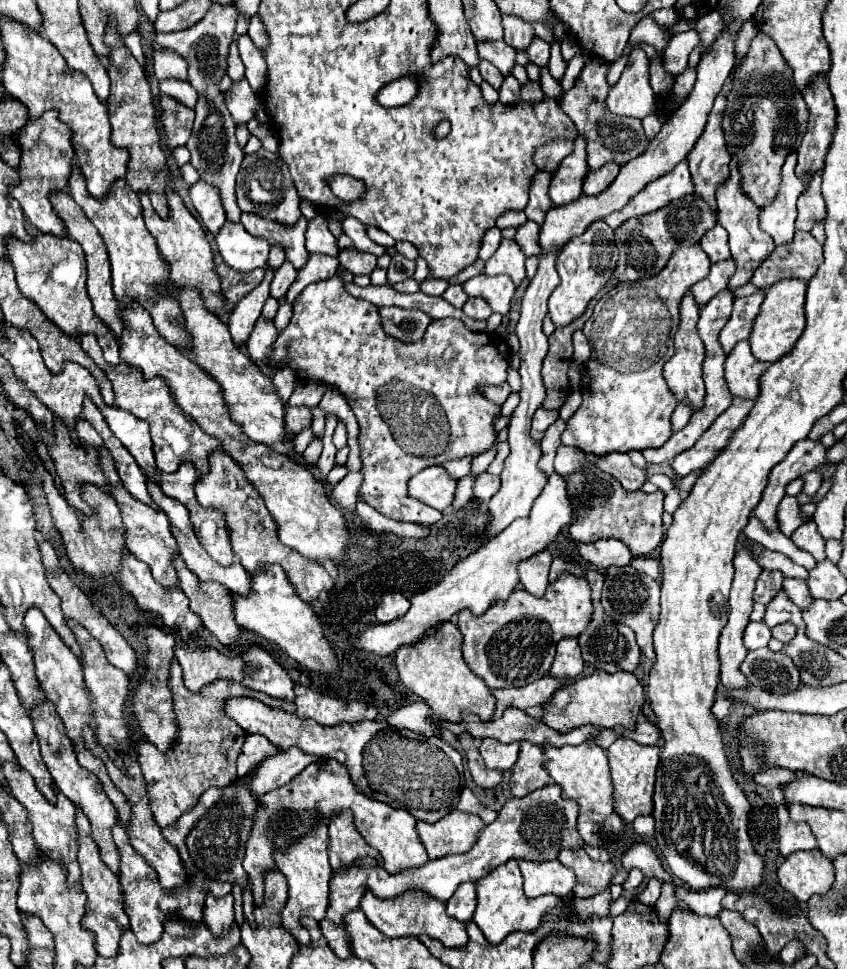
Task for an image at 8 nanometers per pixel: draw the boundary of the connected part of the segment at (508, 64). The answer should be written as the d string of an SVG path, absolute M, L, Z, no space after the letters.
M503 40L477 44L477 50L479 50L479 58L497 66L503 76L509 76L517 64L517 60L515 60L517 52L509 44L505 44Z

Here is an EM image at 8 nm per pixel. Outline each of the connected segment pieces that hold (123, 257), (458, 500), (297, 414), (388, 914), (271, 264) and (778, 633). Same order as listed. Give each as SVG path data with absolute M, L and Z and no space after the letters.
M73 164L73 168L71 168L67 186L69 186L71 198L83 208L85 216L99 230L99 234L107 246L115 298L123 306L127 306L131 300L139 302L151 314L155 328L163 334L163 338L169 344L183 344L183 316L179 312L179 304L175 304L175 300L171 300L167 296L159 296L159 292L155 292L157 286L163 286L163 284L169 286L169 280L167 280L169 268L167 268L167 262L159 256L155 238L145 228L139 196L131 188L127 188L125 180L117 180L107 190L107 196L103 200L93 198L85 188L83 174L79 172L77 164Z
M465 476L463 480L459 480L457 484L457 490L455 490L455 500L451 504L451 512L457 512L461 510L473 496L473 476Z
M289 406L287 412L285 412L285 432L287 432L287 436L299 434L305 426L309 428L311 422L313 422L313 418L311 418L309 408L291 408Z
M365 890L359 908L365 912L369 922L389 938L427 934L431 938L441 940L449 948L461 948L463 944L467 944L465 924L459 924L459 920L451 920L451 916L447 916L445 912L445 902L429 896L423 890L407 890L401 896L387 898L387 900L377 898L371 890Z
M271 248L271 252L269 252L269 260L267 260L267 268L269 268L269 270L277 270L283 262L285 262L283 248Z
M783 622L783 624L777 624L777 626L771 628L773 638L781 640L783 644L789 644L789 642L795 638L795 630L797 630L797 628L795 628L791 622Z

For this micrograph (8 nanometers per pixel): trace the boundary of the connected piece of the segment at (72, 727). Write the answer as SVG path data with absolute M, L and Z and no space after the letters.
M29 608L25 618L23 618L23 626L27 630L27 646L33 654L33 662L35 662L35 674L37 674L37 682L39 682L39 688L43 690L45 698L51 700L55 704L55 710L57 714L61 716L63 724L65 724L65 734L69 736L73 748L75 748L75 754L77 754L77 762L79 766L83 766L85 770L93 772L99 782L103 784L103 790L105 794L109 796L109 800L113 802L113 806L117 808L123 824L127 824L127 816L129 816L129 810L131 806L127 804L127 798L123 796L123 792L119 792L113 784L111 784L111 778L107 776L107 770L103 768L103 762L99 762L95 756L91 756L91 752L85 750L83 746L83 738L81 738L81 728L87 724L87 726L93 726L93 720L91 720L91 712L87 712L87 692L83 692L83 672L79 668L79 658L59 640L59 634L51 628L51 624L47 624L45 616L37 610L37 608Z

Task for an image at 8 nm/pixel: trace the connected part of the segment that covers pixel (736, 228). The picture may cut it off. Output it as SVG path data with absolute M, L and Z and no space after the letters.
M731 162L731 178L719 186L717 190L717 224L721 224L727 232L729 232L729 246L731 246L731 254L735 260L735 274L729 280L729 290L733 292L739 286L745 286L751 282L753 272L759 268L759 264L775 250L775 244L771 240L771 236L767 236L761 228L759 228L759 208L751 202L749 196L745 196L745 192L739 188L741 176L737 172L737 164Z

